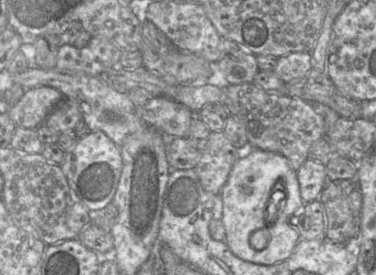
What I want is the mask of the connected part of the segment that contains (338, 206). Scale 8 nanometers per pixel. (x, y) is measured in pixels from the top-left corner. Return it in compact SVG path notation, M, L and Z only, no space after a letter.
M357 177L328 181L318 200L326 214L326 239L345 245L356 236L356 226L349 203L349 194L357 188Z

